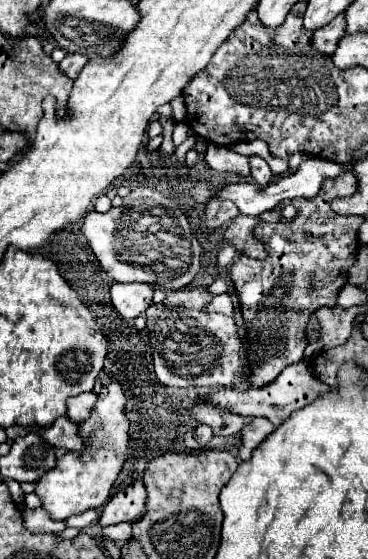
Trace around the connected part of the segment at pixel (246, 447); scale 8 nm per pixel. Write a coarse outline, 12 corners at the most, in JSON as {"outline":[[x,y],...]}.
{"outline":[[251,418],[241,430],[241,460],[275,430],[267,418]]}

